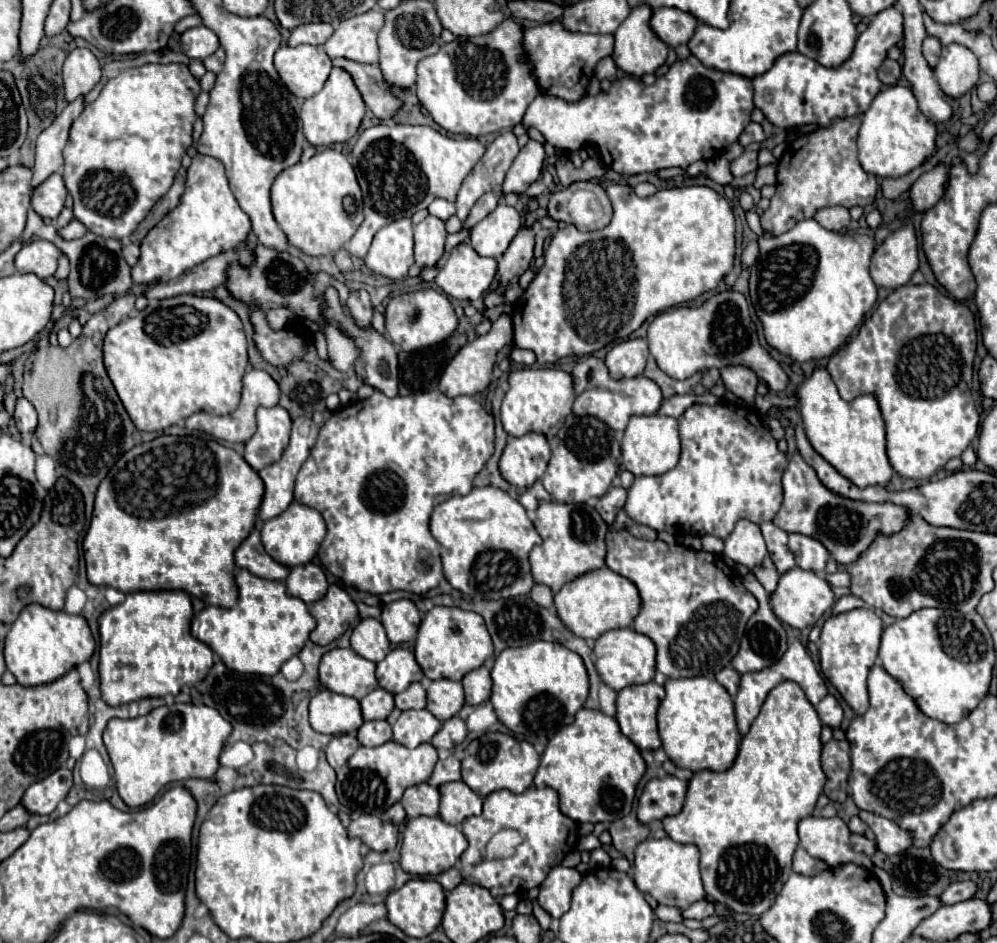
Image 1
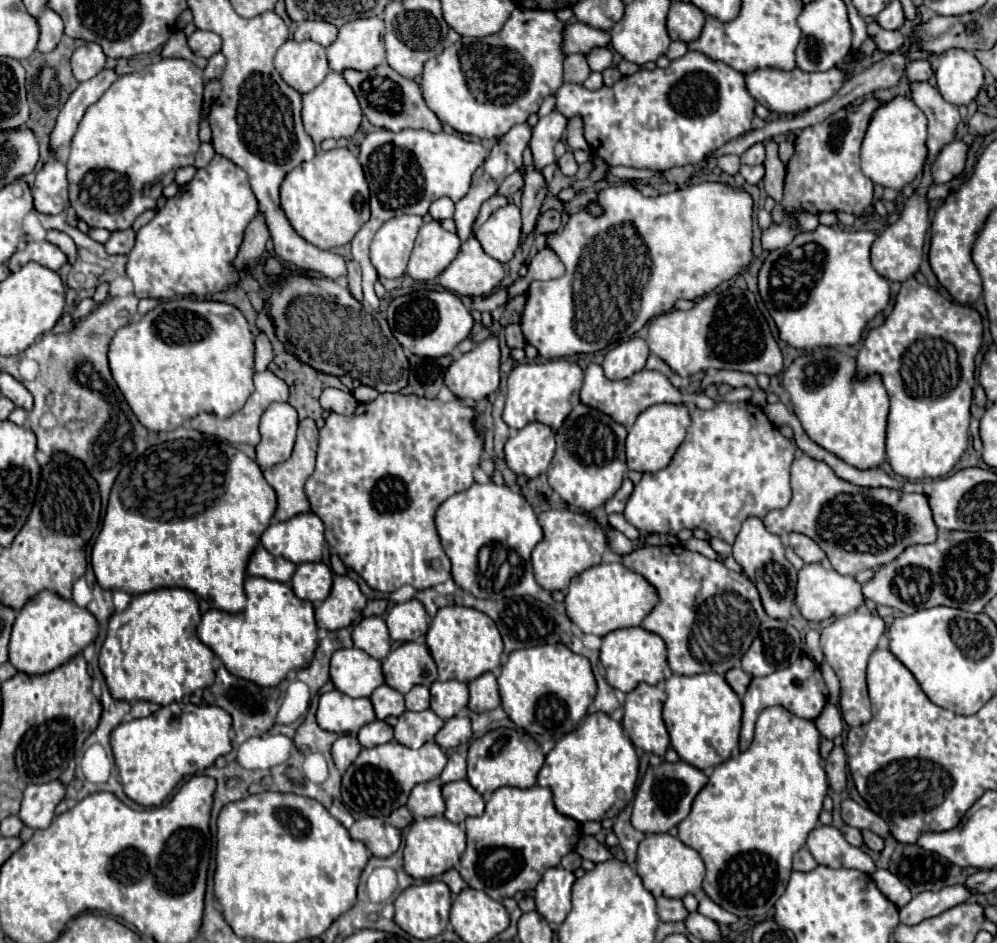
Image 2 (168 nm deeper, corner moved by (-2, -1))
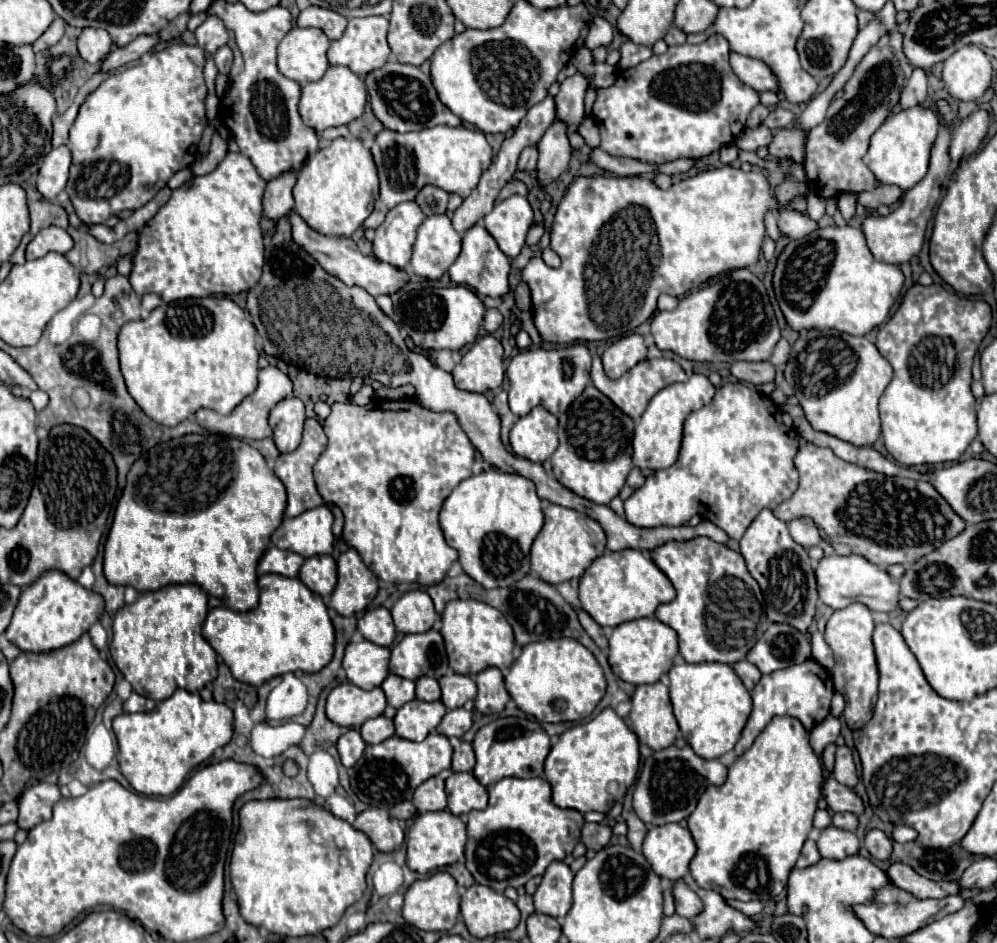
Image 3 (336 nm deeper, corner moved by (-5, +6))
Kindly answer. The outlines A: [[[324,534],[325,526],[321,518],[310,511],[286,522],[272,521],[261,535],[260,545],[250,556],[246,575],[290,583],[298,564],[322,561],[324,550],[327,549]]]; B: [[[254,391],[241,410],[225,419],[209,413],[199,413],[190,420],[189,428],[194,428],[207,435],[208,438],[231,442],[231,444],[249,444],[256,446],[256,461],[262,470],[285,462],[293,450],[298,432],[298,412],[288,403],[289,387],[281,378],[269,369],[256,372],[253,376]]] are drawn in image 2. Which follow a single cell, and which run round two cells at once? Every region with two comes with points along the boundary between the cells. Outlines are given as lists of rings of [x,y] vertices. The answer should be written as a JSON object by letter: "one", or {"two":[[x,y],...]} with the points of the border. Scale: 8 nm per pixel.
{"A":{"two":[[260,545],[262,544],[273,555],[290,559],[296,565]]},"B":{"two":[[287,403],[273,402],[262,413],[258,423],[260,440],[256,446]]}}

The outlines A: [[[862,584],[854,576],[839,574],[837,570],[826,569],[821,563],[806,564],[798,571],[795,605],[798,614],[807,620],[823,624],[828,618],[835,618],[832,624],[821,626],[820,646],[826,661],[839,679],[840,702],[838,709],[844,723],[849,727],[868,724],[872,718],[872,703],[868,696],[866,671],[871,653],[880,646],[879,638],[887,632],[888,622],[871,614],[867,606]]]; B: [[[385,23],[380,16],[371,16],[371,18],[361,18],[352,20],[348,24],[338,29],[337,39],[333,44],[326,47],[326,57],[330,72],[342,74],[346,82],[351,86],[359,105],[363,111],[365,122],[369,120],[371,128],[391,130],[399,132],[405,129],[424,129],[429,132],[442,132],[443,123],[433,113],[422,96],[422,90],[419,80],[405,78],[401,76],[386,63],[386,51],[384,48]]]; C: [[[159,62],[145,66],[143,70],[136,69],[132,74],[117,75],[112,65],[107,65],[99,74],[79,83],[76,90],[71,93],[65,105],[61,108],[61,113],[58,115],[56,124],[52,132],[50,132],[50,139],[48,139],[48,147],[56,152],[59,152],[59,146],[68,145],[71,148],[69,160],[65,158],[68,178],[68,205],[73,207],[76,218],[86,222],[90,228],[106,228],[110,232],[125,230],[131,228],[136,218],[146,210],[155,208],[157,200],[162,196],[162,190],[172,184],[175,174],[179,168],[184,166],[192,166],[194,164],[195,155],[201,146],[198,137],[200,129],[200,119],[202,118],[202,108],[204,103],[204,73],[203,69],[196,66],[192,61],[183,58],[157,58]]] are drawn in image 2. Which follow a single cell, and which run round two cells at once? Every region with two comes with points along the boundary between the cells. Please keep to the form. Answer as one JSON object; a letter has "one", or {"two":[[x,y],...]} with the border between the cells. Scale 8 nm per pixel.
{"A":{"two":[[866,606],[861,606],[835,619]]},"B":{"two":[[384,63],[367,70],[347,68],[342,73]]},"C":{"two":[[119,76],[84,112],[76,130],[72,134],[69,144]]}}

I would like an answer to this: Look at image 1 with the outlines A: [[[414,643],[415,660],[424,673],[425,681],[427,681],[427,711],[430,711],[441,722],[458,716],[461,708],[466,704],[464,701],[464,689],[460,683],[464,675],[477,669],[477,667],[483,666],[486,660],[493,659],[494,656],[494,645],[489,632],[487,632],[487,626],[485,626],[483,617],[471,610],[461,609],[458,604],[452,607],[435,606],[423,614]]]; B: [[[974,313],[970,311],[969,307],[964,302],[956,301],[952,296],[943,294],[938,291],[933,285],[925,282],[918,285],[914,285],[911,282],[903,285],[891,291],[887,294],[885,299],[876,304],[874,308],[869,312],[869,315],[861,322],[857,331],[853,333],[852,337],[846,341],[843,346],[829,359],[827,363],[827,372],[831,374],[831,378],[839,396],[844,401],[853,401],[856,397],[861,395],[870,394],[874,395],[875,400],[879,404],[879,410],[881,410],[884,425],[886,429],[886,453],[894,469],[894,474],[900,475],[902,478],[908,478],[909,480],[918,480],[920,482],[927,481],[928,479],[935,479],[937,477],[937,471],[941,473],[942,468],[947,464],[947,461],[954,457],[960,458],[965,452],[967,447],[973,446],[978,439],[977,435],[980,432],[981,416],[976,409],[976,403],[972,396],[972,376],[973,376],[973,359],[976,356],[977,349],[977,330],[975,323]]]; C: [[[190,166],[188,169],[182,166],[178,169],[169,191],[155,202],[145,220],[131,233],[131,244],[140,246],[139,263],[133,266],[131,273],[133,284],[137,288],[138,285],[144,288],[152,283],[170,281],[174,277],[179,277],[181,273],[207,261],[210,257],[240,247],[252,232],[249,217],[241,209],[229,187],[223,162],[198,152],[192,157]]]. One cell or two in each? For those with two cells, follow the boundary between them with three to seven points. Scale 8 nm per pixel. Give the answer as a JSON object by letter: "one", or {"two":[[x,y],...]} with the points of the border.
{"A":{"two":[[427,681],[436,678],[450,678],[459,682]]},"B":"one","C":{"two":[[187,169],[182,196],[178,203],[142,239],[140,246]]}}

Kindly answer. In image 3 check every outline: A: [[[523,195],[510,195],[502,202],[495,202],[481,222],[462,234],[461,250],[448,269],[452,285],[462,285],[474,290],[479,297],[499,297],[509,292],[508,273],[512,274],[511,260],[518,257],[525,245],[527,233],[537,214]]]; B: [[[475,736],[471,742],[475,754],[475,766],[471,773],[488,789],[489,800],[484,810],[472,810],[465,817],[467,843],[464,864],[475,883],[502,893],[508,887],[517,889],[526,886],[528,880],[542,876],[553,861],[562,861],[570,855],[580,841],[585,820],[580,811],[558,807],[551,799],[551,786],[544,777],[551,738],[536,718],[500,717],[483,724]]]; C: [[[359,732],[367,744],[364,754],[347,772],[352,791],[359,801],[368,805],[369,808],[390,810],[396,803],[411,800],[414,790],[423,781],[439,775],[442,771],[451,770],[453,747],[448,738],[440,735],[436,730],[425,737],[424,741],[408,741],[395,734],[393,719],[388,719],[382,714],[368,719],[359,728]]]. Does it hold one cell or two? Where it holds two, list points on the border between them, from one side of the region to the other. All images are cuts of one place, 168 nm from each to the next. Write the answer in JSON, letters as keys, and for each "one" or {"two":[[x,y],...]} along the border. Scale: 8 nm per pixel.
{"A":{"two":[[482,221],[484,228],[493,238],[497,247],[510,260]]},"B":{"two":[[543,776],[506,776],[500,778],[487,788]]},"C":{"two":[[395,734],[375,744],[367,744]]}}

